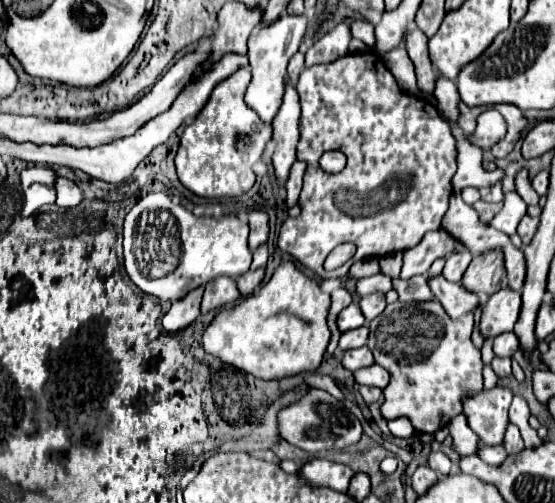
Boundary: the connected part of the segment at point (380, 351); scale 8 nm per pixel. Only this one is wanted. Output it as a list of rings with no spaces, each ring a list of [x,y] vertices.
[[[437,300],[427,302],[395,302],[381,312],[371,324],[369,324],[369,350],[373,352],[373,358],[379,366],[389,370],[391,382],[383,390],[383,404],[381,404],[381,416],[385,420],[393,420],[399,416],[407,416],[417,432],[433,434],[439,428],[447,426],[451,418],[461,414],[461,398],[465,392],[479,392],[483,386],[481,370],[481,350],[471,342],[471,330],[473,330],[473,312],[467,312],[461,316],[461,320],[451,320],[447,312],[437,304]]]

